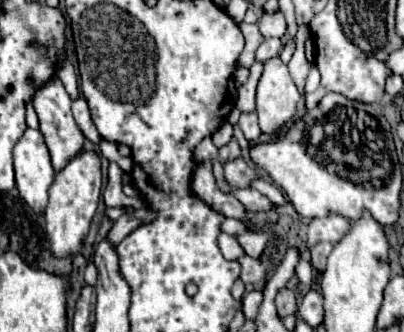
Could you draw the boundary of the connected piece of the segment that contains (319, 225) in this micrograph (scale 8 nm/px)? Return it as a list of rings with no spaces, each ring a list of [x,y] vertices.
[[[330,214],[326,218],[312,218],[308,224],[308,244],[320,240],[328,240],[334,244],[346,230],[350,230],[350,222],[344,216]]]

